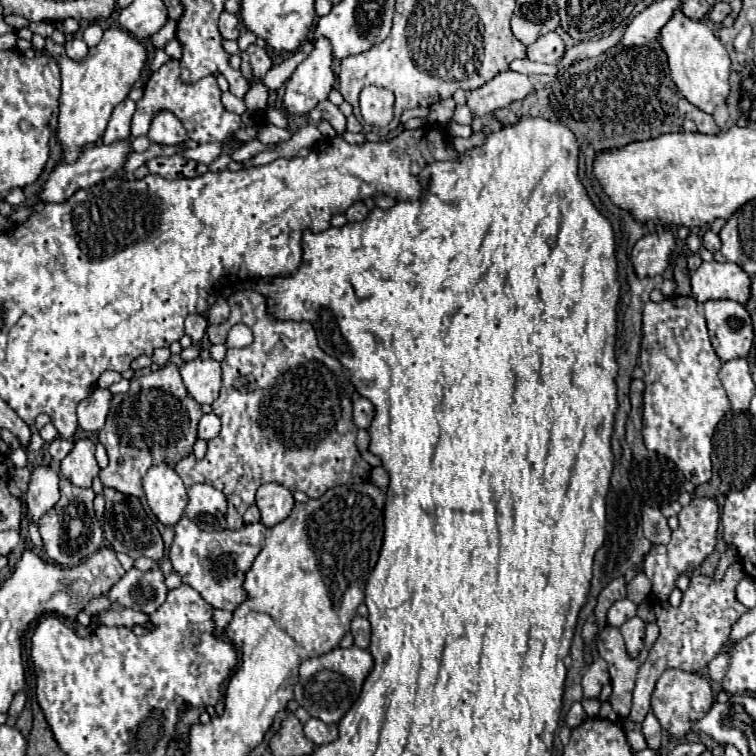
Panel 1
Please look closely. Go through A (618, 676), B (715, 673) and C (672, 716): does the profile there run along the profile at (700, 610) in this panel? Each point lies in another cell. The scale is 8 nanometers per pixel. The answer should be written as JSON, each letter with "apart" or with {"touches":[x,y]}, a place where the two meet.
{"A":{"touches":[638,669]},"B":{"touches":[710,661]},"C":{"touches":[663,672]}}

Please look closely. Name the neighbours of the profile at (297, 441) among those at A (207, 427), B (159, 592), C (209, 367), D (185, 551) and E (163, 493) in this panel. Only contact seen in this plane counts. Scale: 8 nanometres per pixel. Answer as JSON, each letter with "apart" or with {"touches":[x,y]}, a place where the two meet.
{"A":{"touches":[220,426]},"B":"apart","C":{"touches":[221,382]},"D":{"touches":[234,530]},"E":{"touches":[180,477]}}

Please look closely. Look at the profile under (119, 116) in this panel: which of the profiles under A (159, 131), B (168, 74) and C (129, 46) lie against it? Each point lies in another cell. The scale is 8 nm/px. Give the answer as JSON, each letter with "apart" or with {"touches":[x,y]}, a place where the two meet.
{"A":"apart","B":{"touches":[131,120]},"C":{"touches":[109,116]}}

